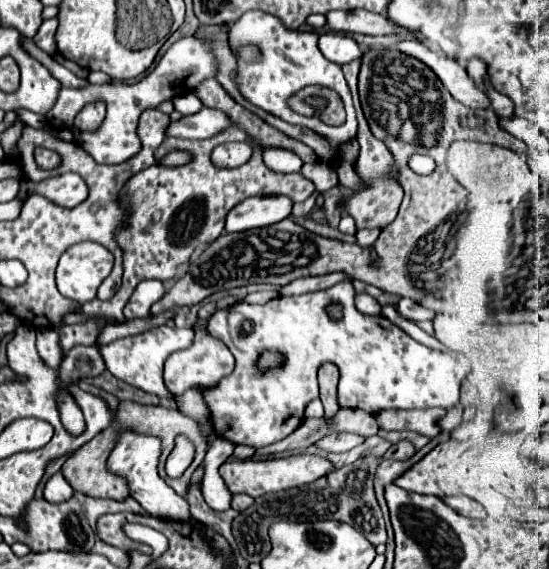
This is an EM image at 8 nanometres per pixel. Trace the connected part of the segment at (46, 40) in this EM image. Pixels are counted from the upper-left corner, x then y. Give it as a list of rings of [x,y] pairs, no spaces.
[[[48,19],[48,21],[44,21],[44,23],[40,25],[38,33],[34,35],[34,43],[36,43],[42,51],[46,51],[46,53],[50,53],[50,55],[56,53],[56,45],[54,45],[56,25],[58,25],[56,19]]]

